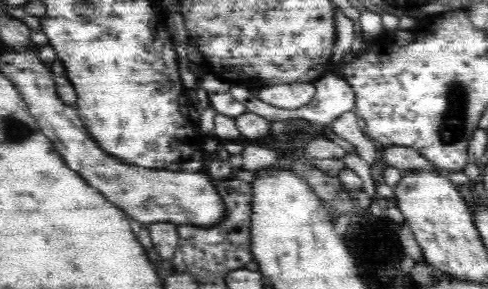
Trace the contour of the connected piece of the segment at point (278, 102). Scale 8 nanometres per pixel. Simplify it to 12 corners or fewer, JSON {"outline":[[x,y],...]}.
{"outline":[[314,83],[262,87],[252,93],[262,102],[294,110],[312,102]]}

